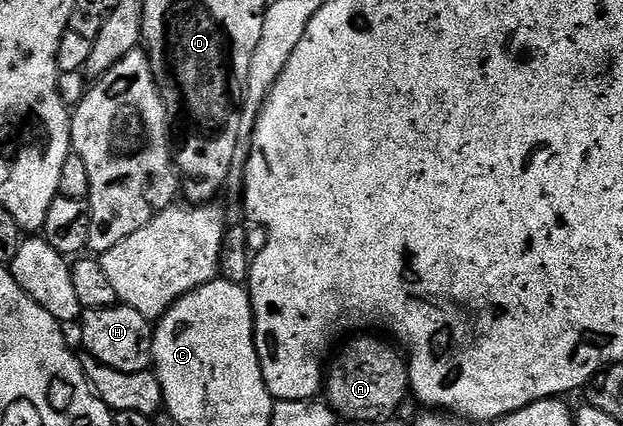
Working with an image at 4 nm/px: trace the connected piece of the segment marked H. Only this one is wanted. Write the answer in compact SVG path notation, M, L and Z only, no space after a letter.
M122 305L106 307L105 309L84 310L78 320L79 335L83 338L83 351L105 365L109 369L117 369L117 373L136 375L148 370L153 360L153 334L152 320L141 317L137 309L129 309Z

